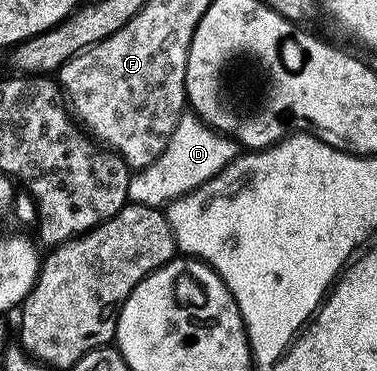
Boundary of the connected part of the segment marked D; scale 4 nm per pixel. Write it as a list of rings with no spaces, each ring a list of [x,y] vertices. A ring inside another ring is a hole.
[[[185,113],[179,119],[169,142],[157,159],[147,167],[132,172],[128,200],[147,207],[163,207],[174,199],[212,179],[216,173],[240,154],[240,147],[230,136],[212,130],[193,113]]]

